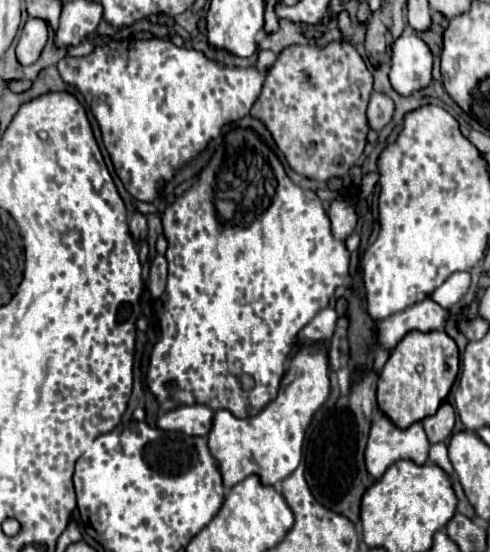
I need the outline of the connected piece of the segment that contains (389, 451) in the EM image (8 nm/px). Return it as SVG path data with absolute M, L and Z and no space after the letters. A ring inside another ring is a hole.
M379 414L371 426L365 464L373 480L379 480L385 470L397 460L411 460L415 464L425 464L429 456L429 440L423 426L417 422L407 430L397 428L387 416Z

